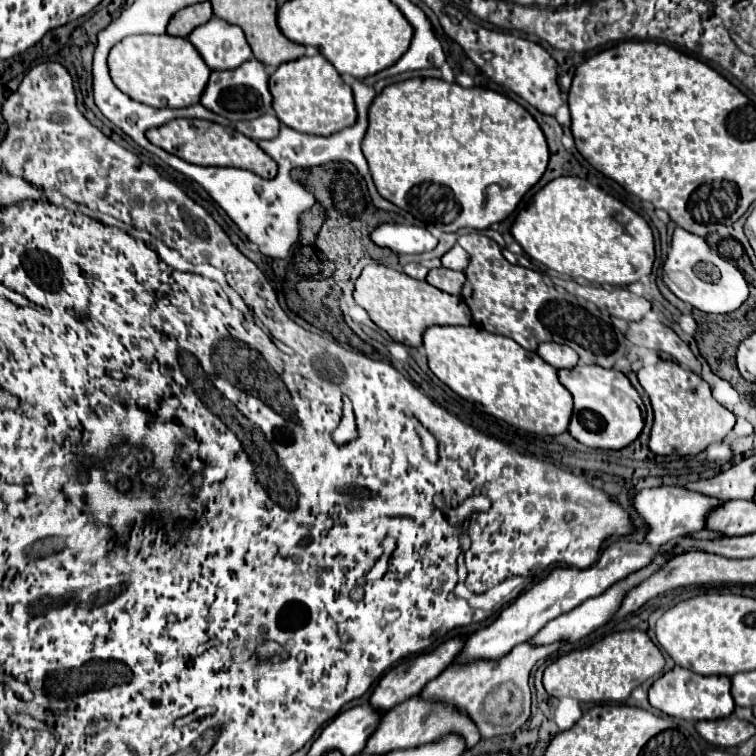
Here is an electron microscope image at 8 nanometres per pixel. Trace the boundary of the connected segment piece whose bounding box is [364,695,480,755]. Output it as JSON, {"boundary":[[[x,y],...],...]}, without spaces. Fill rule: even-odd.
{"boundary":[[[416,695],[416,697],[410,697],[408,701],[402,701],[400,705],[396,705],[396,709],[390,709],[382,717],[376,733],[368,739],[364,753],[382,755],[394,749],[408,749],[422,743],[430,743],[446,733],[464,735],[466,749],[470,749],[480,741],[480,731],[476,729],[476,725],[472,725],[472,721],[468,721],[468,713],[460,713],[456,705],[436,705],[436,701],[424,701],[424,697]]]}

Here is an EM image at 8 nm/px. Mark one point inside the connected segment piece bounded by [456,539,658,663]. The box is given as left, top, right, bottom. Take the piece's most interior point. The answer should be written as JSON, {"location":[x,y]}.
{"location":[564,588]}

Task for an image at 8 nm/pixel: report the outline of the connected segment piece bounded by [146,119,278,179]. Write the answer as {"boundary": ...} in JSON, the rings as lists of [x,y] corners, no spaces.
{"boundary":[[[174,119],[162,127],[148,129],[146,137],[150,143],[164,147],[168,153],[194,163],[194,165],[218,165],[218,167],[240,167],[248,169],[264,179],[274,179],[278,173],[278,165],[272,157],[268,157],[252,139],[236,131],[234,127],[224,127],[212,121],[202,119]]]}

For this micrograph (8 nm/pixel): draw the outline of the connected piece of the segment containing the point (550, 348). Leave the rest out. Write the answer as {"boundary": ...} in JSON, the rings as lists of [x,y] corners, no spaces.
{"boundary":[[[542,343],[538,347],[538,355],[546,363],[550,363],[552,367],[556,367],[556,369],[562,369],[562,367],[572,369],[578,363],[576,353],[568,345],[558,345],[558,343]]]}

